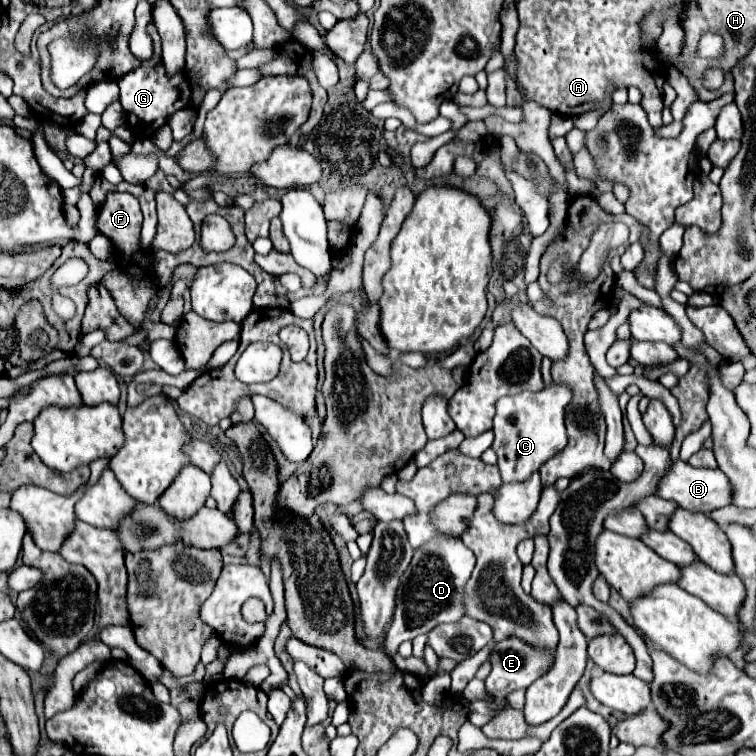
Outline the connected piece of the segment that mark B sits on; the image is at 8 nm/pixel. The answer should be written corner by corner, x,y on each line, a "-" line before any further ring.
675,460
669,466
669,470
659,480
655,494
665,498
665,500
677,502
681,508
687,508
687,510
693,510
693,512
703,512
703,514
731,504
731,486
729,486
727,476
719,468
717,470
693,468
683,460

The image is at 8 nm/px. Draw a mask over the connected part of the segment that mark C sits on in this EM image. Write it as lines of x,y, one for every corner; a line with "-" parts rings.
551,382
539,392
519,392
497,400
497,414
493,418
495,442
491,448
497,454
497,466
503,482
527,480
531,472
539,470
543,462
567,446
565,408
571,402
571,396
573,392
567,384

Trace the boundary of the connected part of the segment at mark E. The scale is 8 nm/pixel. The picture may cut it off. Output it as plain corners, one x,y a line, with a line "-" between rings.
507,638
507,640
495,642
495,644
491,646
489,662
491,662
491,674
485,678
485,690
487,690
487,694
493,696
495,700
505,700
511,692
531,686
531,684
533,684
539,676
543,676
543,674
549,670
549,666
551,666
551,658
547,656
545,650
531,648
531,646
523,644
523,642
517,640
517,638

